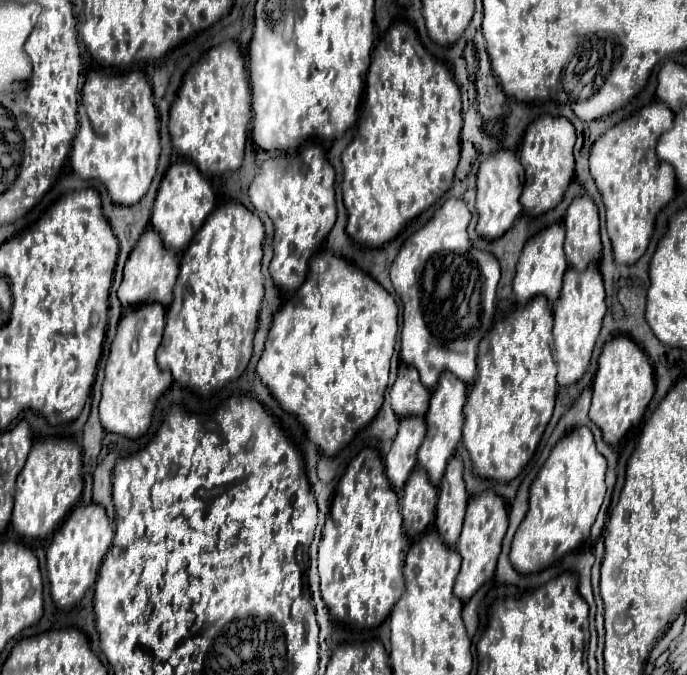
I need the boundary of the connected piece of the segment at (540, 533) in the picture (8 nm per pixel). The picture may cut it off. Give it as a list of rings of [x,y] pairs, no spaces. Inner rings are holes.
[[[576,428],[554,446],[530,488],[530,510],[512,540],[510,562],[516,572],[534,574],[544,570],[544,564],[564,558],[588,540],[606,494],[604,474],[606,458],[596,450],[590,428]]]

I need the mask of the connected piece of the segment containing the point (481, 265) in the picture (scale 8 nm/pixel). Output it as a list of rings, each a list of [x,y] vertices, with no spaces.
[[[450,198],[440,210],[436,210],[434,218],[422,230],[418,230],[414,236],[410,236],[404,242],[390,268],[390,280],[404,302],[400,358],[402,362],[414,366],[420,372],[420,380],[426,388],[434,388],[444,370],[456,374],[466,384],[472,384],[478,370],[476,368],[478,344],[494,324],[500,266],[492,254],[472,248],[466,232],[468,222],[470,222],[470,210],[466,202],[460,198]]]

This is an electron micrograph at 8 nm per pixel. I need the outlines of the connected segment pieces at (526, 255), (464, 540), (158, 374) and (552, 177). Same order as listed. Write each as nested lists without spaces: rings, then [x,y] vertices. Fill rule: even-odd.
[[[554,224],[530,238],[520,254],[520,260],[516,264],[516,276],[514,276],[514,296],[520,304],[530,302],[536,296],[546,296],[550,302],[556,302],[560,298],[564,272],[568,270],[568,262],[564,256],[564,226]]]
[[[492,490],[482,492],[480,496],[474,496],[474,498],[468,500],[464,528],[462,528],[462,534],[460,534],[458,544],[456,544],[456,550],[462,556],[462,570],[460,570],[458,578],[456,578],[454,594],[462,602],[468,602],[474,596],[474,592],[486,580],[490,580],[494,576],[496,562],[498,562],[498,556],[500,556],[502,538],[506,534],[506,528],[508,528],[508,510],[506,510],[506,504]]]
[[[158,304],[134,308],[120,320],[118,334],[106,362],[106,378],[100,400],[100,422],[106,432],[120,434],[130,440],[136,440],[148,432],[156,402],[172,384],[172,374],[168,374],[168,370],[160,370],[156,364],[156,350],[162,342],[162,330],[164,308]]]
[[[544,116],[528,126],[520,146],[520,162],[526,172],[524,192],[520,196],[524,214],[540,216],[542,212],[552,210],[562,202],[564,192],[574,178],[574,142],[576,130],[562,116]]]

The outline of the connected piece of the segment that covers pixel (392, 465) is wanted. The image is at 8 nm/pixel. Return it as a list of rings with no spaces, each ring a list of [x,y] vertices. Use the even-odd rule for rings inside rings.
[[[408,416],[400,420],[398,436],[386,456],[386,476],[392,484],[392,488],[402,488],[408,480],[410,472],[416,466],[416,452],[420,448],[420,442],[424,440],[426,426],[424,418]]]

